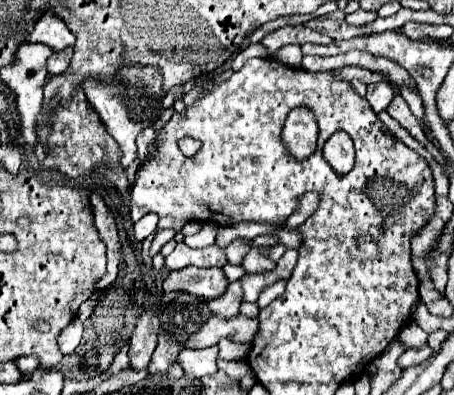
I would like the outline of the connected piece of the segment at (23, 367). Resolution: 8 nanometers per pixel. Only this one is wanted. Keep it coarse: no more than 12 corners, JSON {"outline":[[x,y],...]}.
{"outline":[[22,356],[16,360],[26,378],[32,376],[38,362],[34,356]]}

